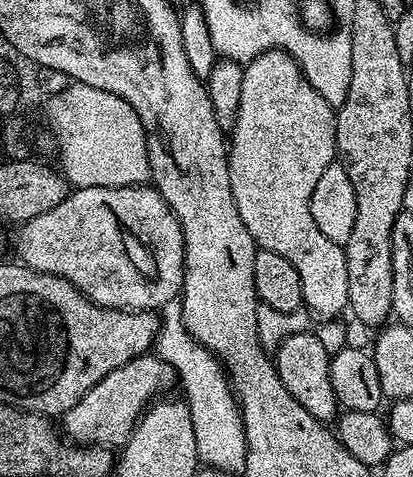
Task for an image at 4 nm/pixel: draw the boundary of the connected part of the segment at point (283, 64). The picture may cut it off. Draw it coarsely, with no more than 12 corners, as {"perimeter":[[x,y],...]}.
{"perimeter":[[285,51],[244,64],[231,197],[291,261],[310,316],[346,314],[344,246],[311,217],[337,113]]}

